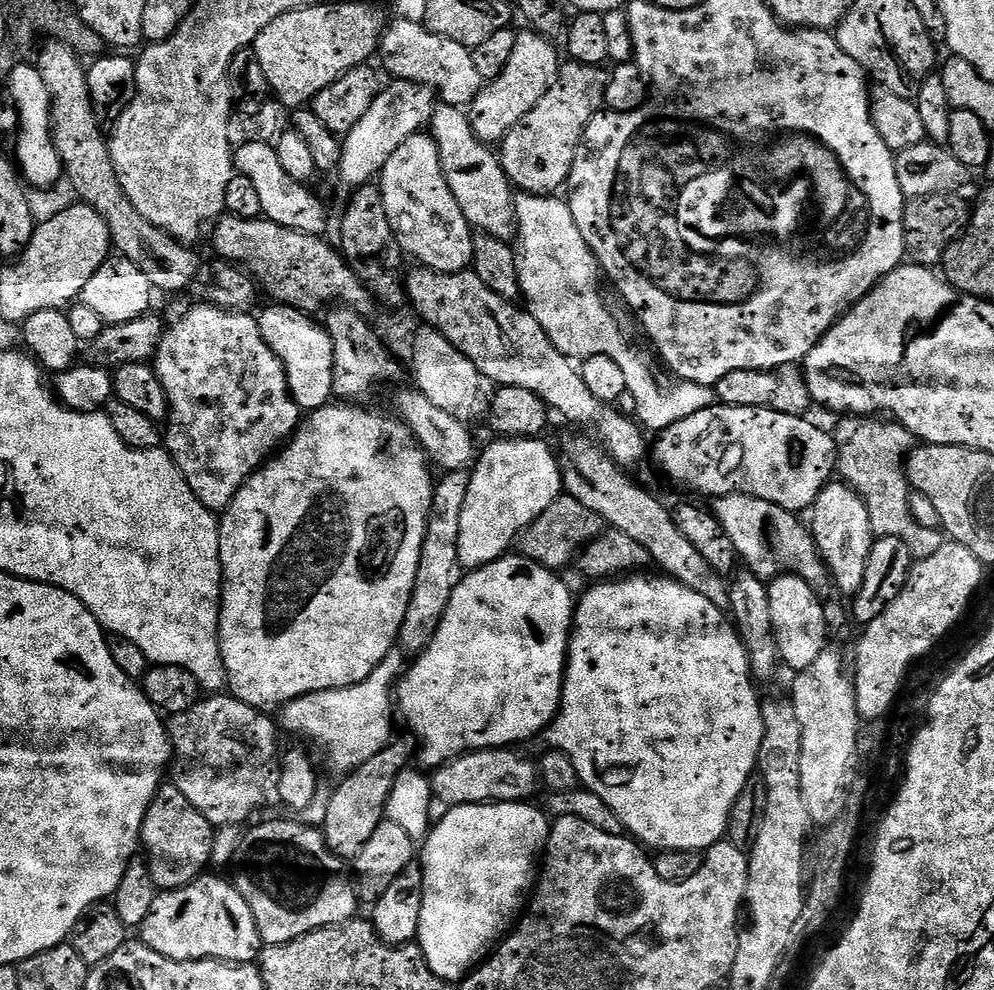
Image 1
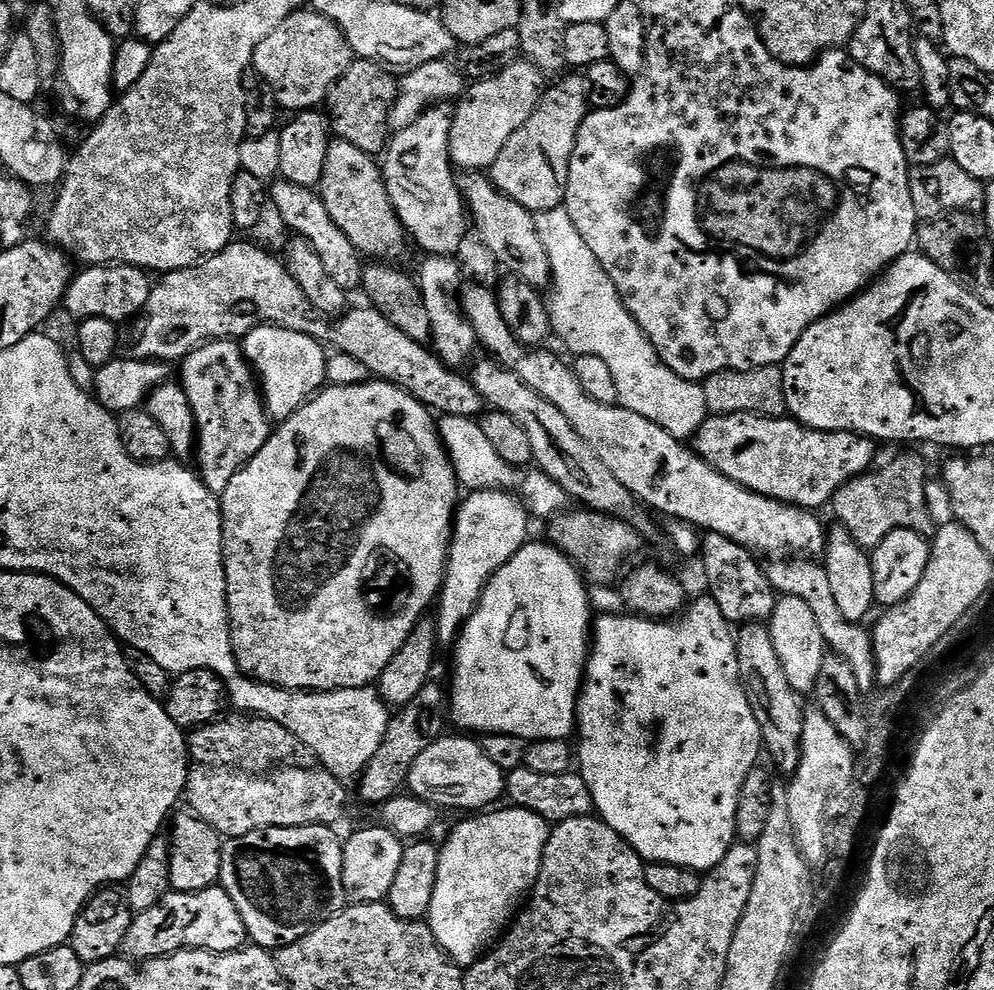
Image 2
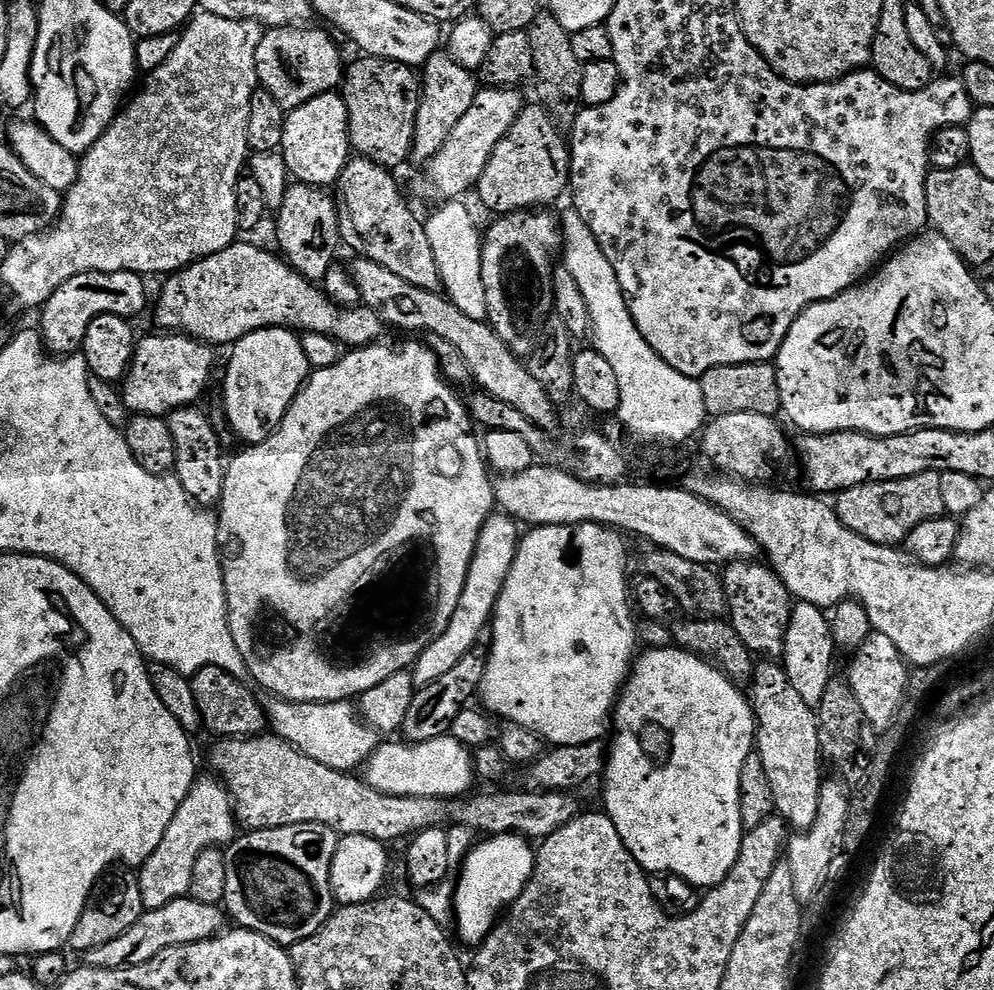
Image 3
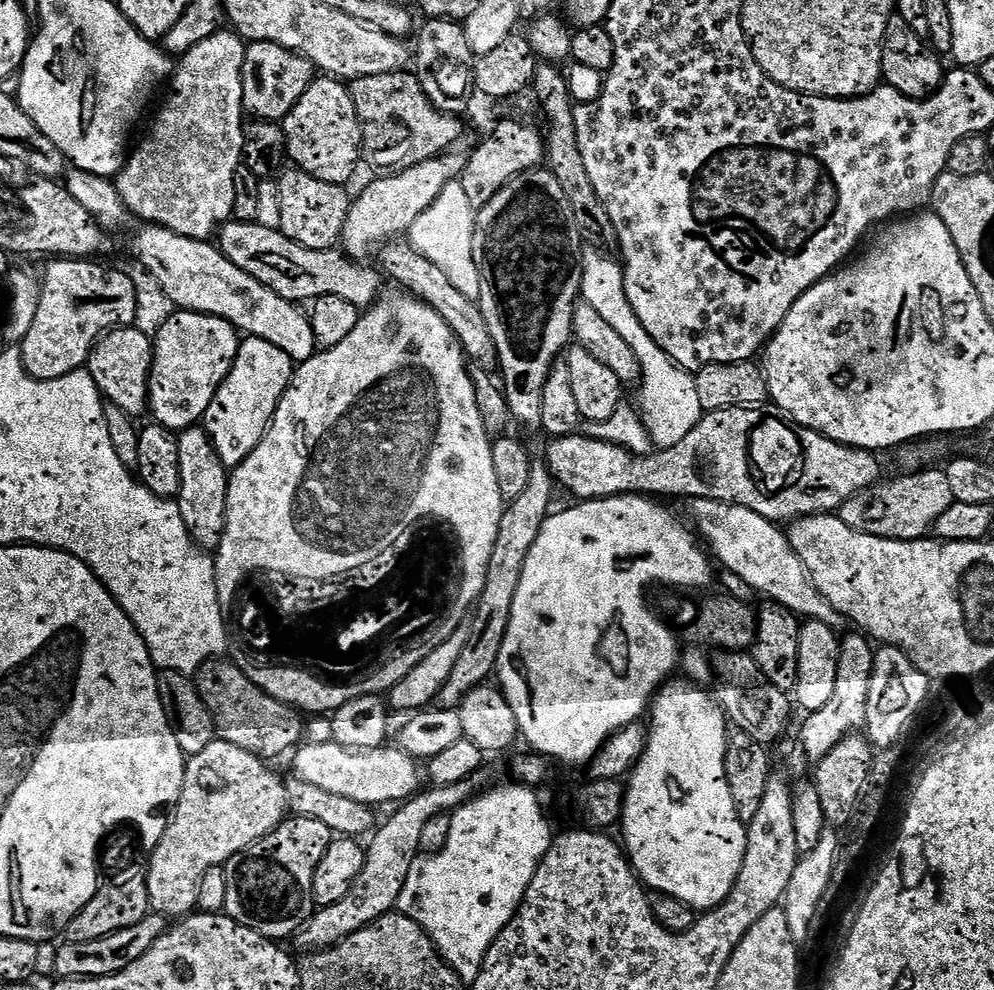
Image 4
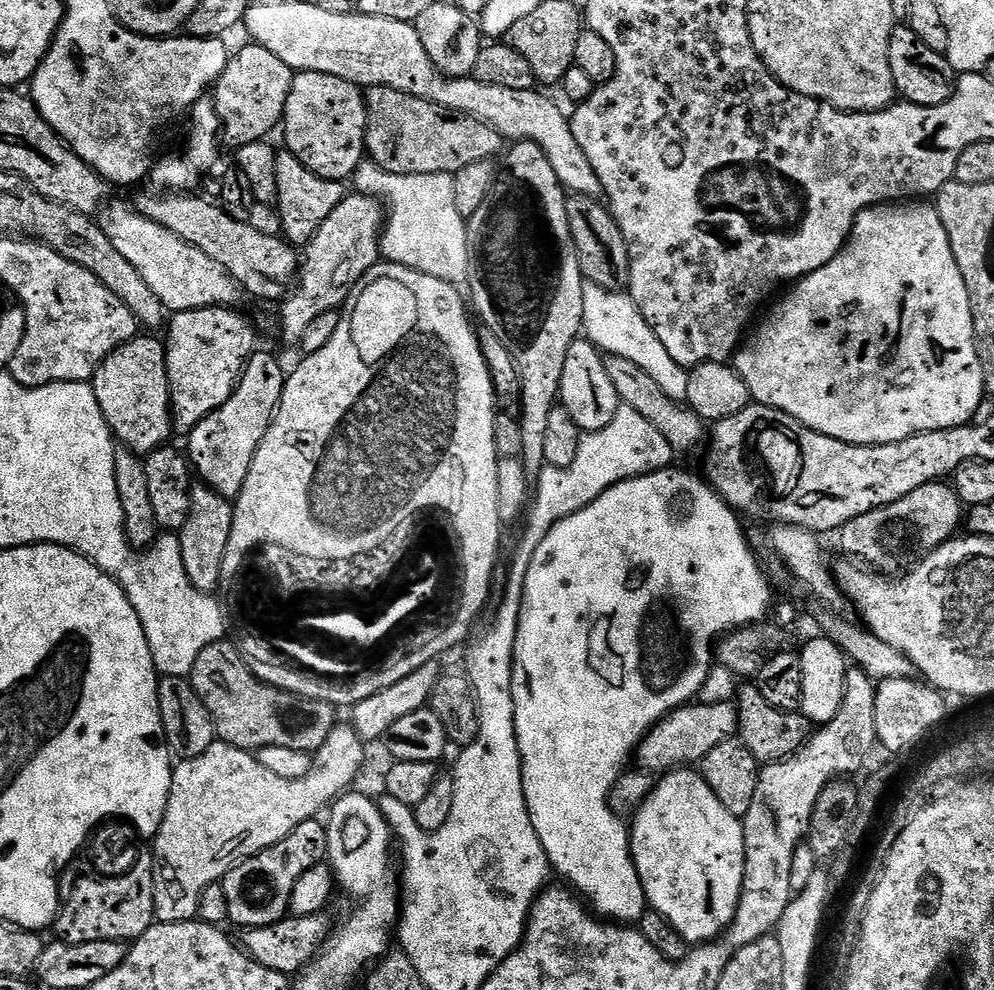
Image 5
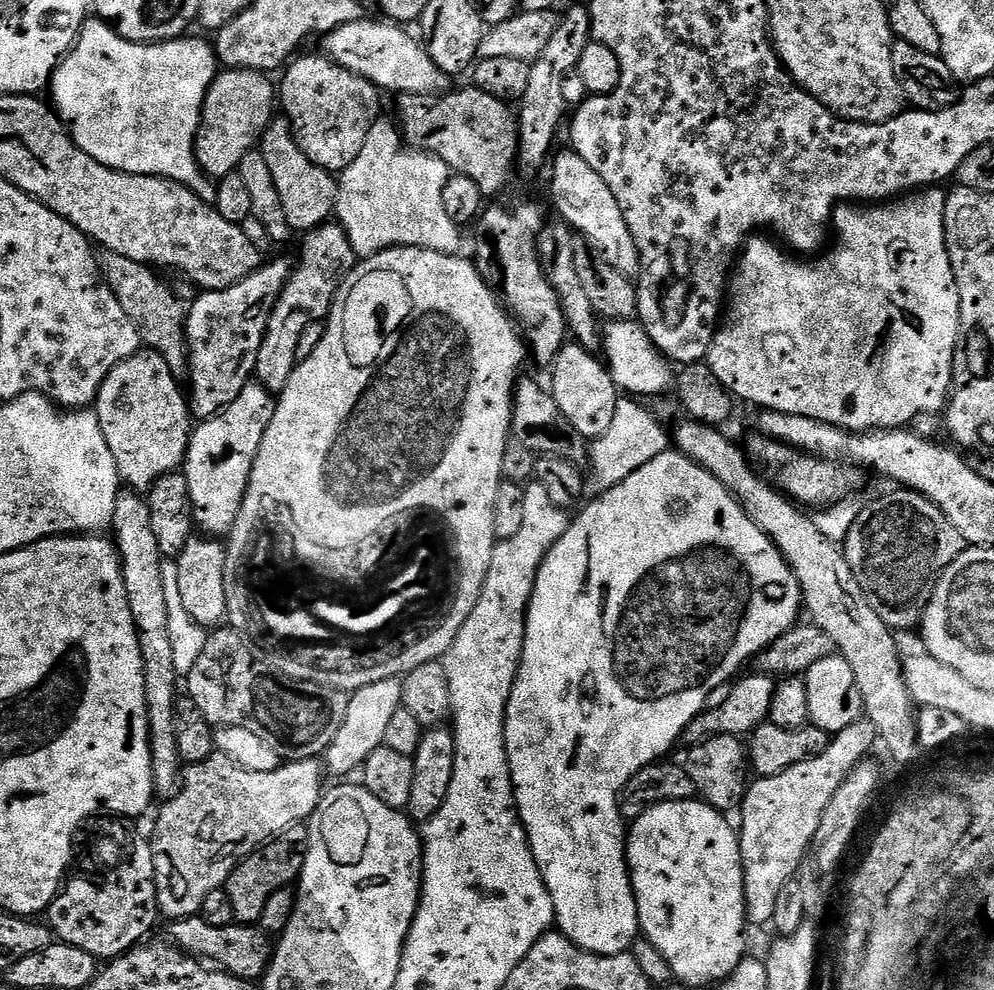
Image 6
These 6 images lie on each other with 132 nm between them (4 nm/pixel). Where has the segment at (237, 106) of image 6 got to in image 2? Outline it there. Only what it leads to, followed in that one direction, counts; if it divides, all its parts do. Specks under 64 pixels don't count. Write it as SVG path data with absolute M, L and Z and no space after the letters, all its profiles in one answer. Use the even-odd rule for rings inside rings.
M301 10L290 14L290 18L254 50L252 67L266 78L266 86L274 90L277 105L295 114L319 109L327 101L334 82L346 74L353 59L353 50L342 29L322 14Z

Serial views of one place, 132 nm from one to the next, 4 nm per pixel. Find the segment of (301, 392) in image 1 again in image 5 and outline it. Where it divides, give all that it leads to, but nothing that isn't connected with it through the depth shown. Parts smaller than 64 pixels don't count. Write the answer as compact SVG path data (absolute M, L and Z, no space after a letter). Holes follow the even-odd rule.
M257 350L252 353L248 363L244 365L244 372L236 384L236 389L230 394L230 398L218 410L214 410L198 426L194 426L192 432L187 433L188 448L186 455L194 469L195 475L200 476L207 487L212 488L219 496L224 496L230 501L235 501L239 496L242 486L246 482L246 474L250 474L250 466L254 462L254 454L266 438L266 430L272 425L276 416L276 410L280 406L280 399L284 393L284 381L286 379L286 368L280 365L276 356L268 352Z

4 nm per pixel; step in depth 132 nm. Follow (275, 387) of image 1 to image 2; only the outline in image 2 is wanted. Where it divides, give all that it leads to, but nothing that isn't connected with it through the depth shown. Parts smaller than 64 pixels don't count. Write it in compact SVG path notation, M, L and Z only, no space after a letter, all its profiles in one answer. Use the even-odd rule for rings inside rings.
M235 339L210 340L200 344L179 361L178 382L190 398L190 408L196 419L195 463L200 463L198 475L205 486L223 497L234 474L242 470L266 446L274 431L273 421L264 409L262 389L258 377L244 357L243 347Z

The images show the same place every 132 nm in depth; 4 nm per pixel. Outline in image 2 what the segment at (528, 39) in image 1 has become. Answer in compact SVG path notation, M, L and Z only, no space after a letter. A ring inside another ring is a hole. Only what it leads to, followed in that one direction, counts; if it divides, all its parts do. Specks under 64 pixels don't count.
M521 58L514 66L506 66L502 74L489 80L477 80L467 89L466 98L455 105L452 113L452 162L468 174L491 169L502 154L502 146L510 142L510 134L534 114L546 87L545 73Z

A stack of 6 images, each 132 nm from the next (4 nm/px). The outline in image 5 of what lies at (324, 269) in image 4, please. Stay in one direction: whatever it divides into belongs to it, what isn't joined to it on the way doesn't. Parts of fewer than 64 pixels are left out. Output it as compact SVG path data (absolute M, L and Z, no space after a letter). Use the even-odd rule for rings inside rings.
M152 194L140 196L134 200L136 211L146 218L166 226L178 238L198 246L202 254L210 254L218 266L222 266L245 293L257 296L260 300L283 301L290 289L298 280L298 252L293 245L285 242L280 236L261 234L242 220L230 218L223 208L211 199L200 194Z

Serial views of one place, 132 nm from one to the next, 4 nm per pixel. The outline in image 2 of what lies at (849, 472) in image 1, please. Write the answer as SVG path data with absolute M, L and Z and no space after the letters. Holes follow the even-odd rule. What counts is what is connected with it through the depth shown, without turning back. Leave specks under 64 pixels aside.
M916 450L908 451L912 452L894 457L885 468L877 467L862 476L852 477L832 496L830 508L840 519L837 520L839 527L850 530L854 542L866 550L877 548L886 534L899 528L909 528L929 538L936 535L938 526L932 521L926 504L926 486L930 479L928 464Z

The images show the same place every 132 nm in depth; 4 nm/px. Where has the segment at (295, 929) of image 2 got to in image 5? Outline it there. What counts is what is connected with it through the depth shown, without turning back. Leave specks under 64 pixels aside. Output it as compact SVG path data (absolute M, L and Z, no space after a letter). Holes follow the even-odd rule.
M319 819L302 822L282 842L270 846L253 856L241 860L228 871L222 883L226 890L226 902L230 902L229 921L240 924L241 929L270 926L289 915L290 894L298 878L306 874L328 855L328 830Z

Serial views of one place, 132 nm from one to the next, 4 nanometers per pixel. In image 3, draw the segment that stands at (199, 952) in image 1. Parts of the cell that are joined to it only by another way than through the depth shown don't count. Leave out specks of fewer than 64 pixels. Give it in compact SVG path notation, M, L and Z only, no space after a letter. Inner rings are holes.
M191 898L175 900L161 908L145 910L138 918L138 922L134 922L134 926L126 930L126 934L118 934L114 942L106 942L106 946L98 946L94 950L83 953L82 960L89 968L106 970L138 966L142 962L150 962L154 954L162 954L162 950L170 946L209 940L225 927L224 920L226 921L225 913L217 905L203 904Z

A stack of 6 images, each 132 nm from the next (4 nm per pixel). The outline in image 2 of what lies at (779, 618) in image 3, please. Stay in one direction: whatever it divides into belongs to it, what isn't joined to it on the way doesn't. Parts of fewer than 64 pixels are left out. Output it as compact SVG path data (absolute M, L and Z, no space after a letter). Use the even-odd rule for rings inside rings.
M704 532L698 556L704 559L704 572L708 575L707 595L720 607L729 625L755 624L772 619L778 593L768 581L765 565L760 565L749 549L722 534Z

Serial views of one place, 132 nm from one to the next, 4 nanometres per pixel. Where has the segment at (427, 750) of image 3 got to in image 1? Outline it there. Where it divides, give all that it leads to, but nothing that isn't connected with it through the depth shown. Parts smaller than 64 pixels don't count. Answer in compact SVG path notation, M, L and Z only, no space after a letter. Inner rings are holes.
M482 748L478 752L466 752L456 760L442 768L435 769L431 773L432 795L437 801L440 800L444 806L455 806L458 804L510 804L513 802L524 802L535 794L538 789L538 768L524 756L519 756L519 751L508 748Z

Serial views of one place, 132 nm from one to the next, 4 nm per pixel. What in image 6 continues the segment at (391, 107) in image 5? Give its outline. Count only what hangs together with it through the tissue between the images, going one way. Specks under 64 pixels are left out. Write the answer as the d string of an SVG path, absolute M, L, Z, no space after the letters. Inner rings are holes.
M467 87L447 94L401 95L397 99L400 101L396 104L395 119L409 145L432 153L448 164L453 173L474 178L485 197L496 198L507 186L512 167L515 169L518 164L518 116L513 109L512 112L508 109L511 107L505 101L486 94L481 88Z

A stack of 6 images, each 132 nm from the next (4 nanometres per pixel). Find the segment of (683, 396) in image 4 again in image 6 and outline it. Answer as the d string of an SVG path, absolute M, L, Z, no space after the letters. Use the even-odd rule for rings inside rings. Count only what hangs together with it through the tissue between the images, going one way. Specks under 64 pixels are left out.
M635 319L611 321L602 332L602 352L606 357L608 373L612 375L612 380L621 393L636 398L651 398L663 396L673 387L673 365L661 356L652 345L652 339Z

